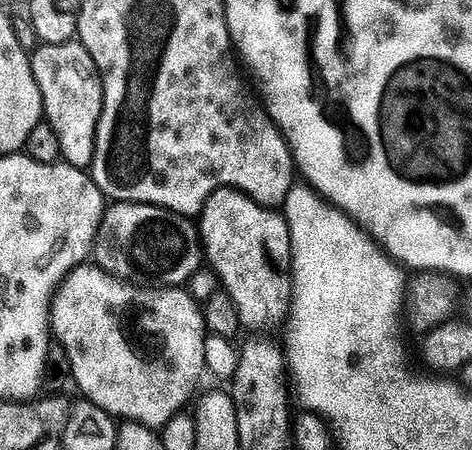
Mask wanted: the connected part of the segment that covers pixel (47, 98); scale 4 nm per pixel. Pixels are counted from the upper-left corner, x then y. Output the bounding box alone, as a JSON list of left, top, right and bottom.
[32,42,105,170]

